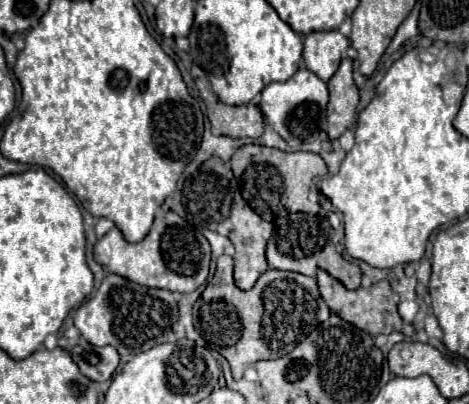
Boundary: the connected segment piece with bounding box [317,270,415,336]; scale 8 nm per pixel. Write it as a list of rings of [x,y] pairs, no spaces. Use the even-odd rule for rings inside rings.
[[[319,270],[317,272],[317,284],[319,284],[319,292],[323,296],[323,300],[327,302],[327,306],[331,308],[331,312],[335,312],[337,316],[341,316],[343,320],[347,320],[349,324],[357,326],[359,330],[377,336],[377,334],[391,334],[391,332],[401,332],[405,336],[413,336],[415,328],[413,324],[407,324],[399,312],[397,312],[397,302],[393,298],[393,290],[389,286],[387,280],[381,280],[377,284],[373,284],[371,288],[357,288],[357,290],[347,290],[339,280],[335,280],[329,272]]]

